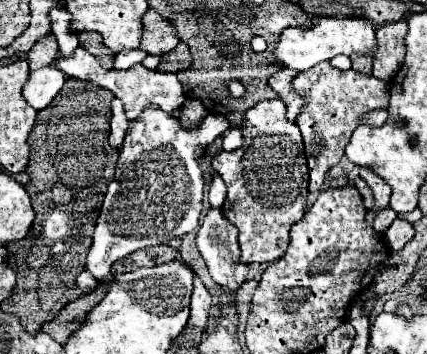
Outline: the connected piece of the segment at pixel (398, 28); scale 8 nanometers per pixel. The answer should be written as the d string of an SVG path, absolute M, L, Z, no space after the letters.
M392 21L376 29L376 39L378 39L378 55L374 55L374 71L372 75L378 79L390 79L396 75L398 67L402 65L406 45L404 37L408 33L408 21Z

